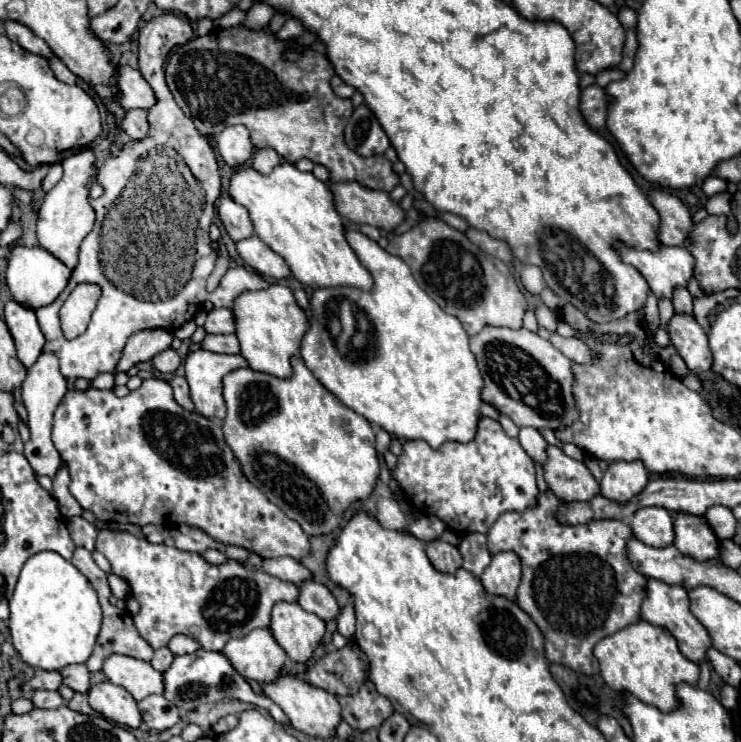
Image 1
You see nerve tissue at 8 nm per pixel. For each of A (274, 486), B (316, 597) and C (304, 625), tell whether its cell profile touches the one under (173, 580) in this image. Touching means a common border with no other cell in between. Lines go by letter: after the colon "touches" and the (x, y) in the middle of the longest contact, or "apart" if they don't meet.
A: apart
B: touches (299, 593)
C: touches (274, 605)

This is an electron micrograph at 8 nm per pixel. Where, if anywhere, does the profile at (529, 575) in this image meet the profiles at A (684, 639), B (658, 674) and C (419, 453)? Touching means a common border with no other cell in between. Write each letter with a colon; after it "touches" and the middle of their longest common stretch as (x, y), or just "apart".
A: touches (642, 600)
B: touches (609, 636)
C: touches (515, 510)

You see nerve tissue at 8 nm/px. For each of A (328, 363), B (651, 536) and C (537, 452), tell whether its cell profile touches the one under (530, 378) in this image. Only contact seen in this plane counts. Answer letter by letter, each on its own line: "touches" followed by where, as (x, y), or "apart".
A: touches (478, 368)
B: apart
C: touches (531, 427)

